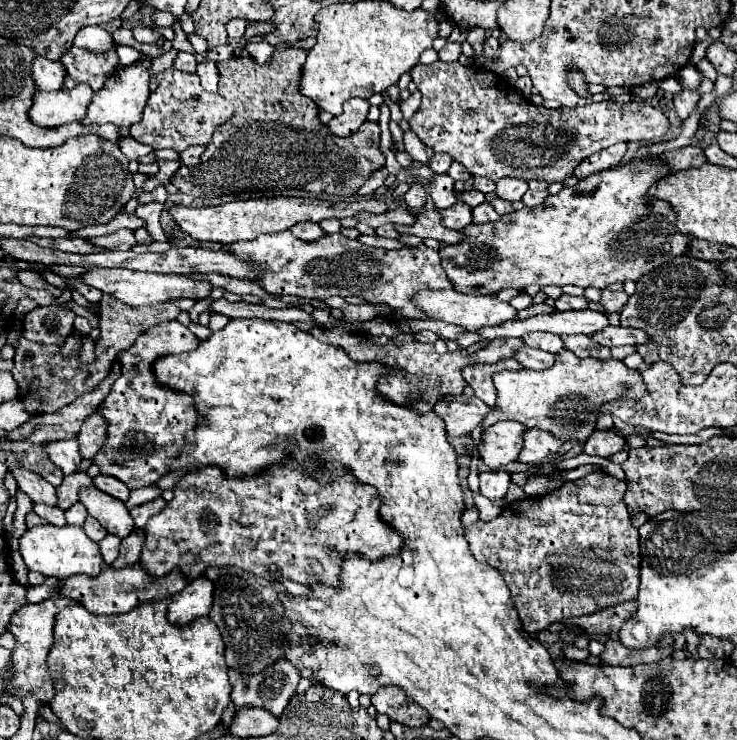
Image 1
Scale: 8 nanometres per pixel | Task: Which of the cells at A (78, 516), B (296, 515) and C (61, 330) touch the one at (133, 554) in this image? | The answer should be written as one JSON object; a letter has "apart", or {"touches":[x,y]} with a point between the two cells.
{"A":"apart","B":{"touches":[143,544]},"C":"apart"}

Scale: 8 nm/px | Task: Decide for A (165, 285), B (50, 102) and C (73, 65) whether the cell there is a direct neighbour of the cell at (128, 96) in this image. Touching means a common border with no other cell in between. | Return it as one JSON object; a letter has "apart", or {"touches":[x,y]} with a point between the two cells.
{"A":"apart","B":{"touches":[88,107]},"C":{"touches":[105,78]}}

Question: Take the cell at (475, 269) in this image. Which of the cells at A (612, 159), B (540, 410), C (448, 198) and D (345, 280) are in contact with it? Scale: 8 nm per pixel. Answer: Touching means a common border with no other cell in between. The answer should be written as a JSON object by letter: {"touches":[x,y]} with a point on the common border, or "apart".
{"A":{"touches":[599,170]},"B":"apart","C":"apart","D":{"touches":[444,271]}}

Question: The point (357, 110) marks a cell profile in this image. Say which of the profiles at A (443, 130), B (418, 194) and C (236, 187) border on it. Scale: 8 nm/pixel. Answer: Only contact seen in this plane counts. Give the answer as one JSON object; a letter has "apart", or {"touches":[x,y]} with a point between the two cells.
{"A":"apart","B":"apart","C":{"touches":[349,134]}}

